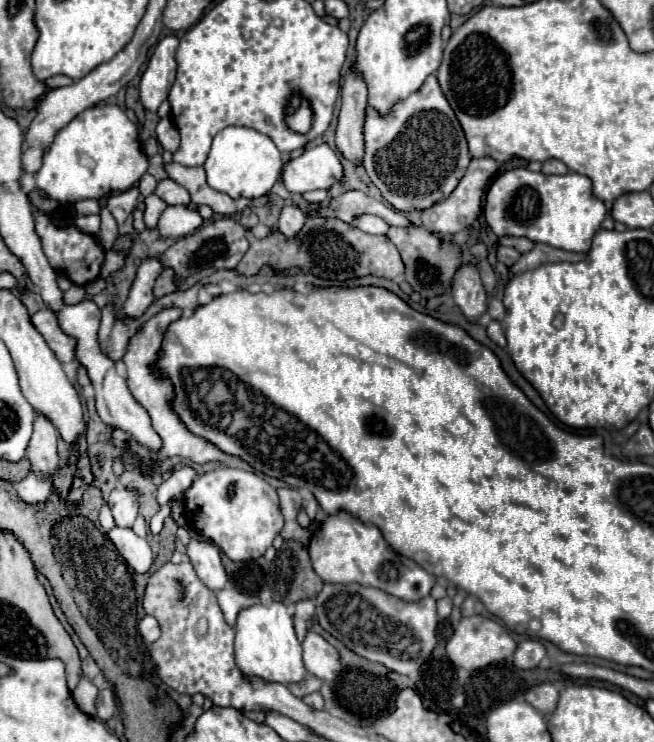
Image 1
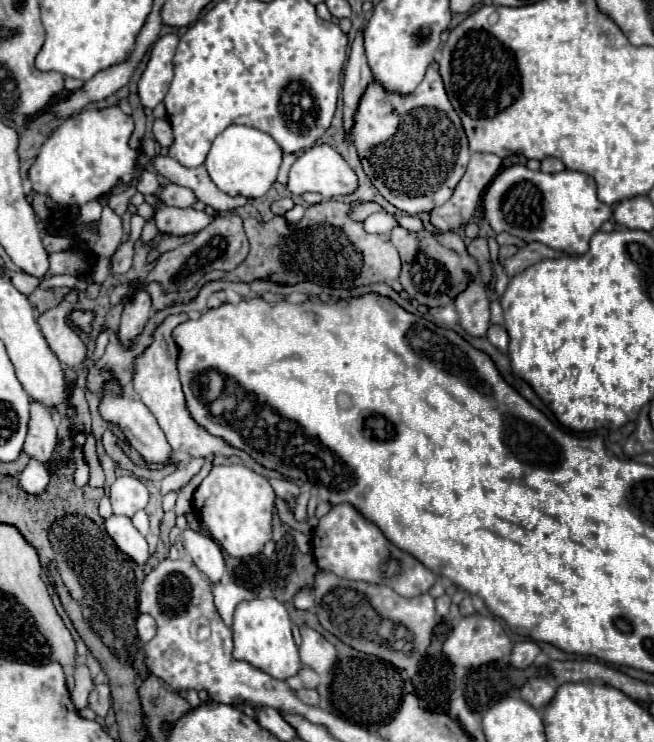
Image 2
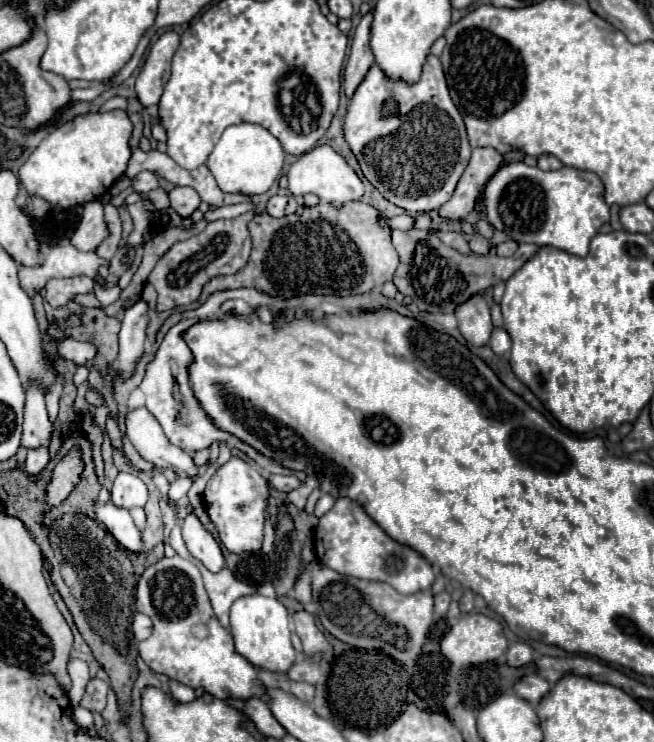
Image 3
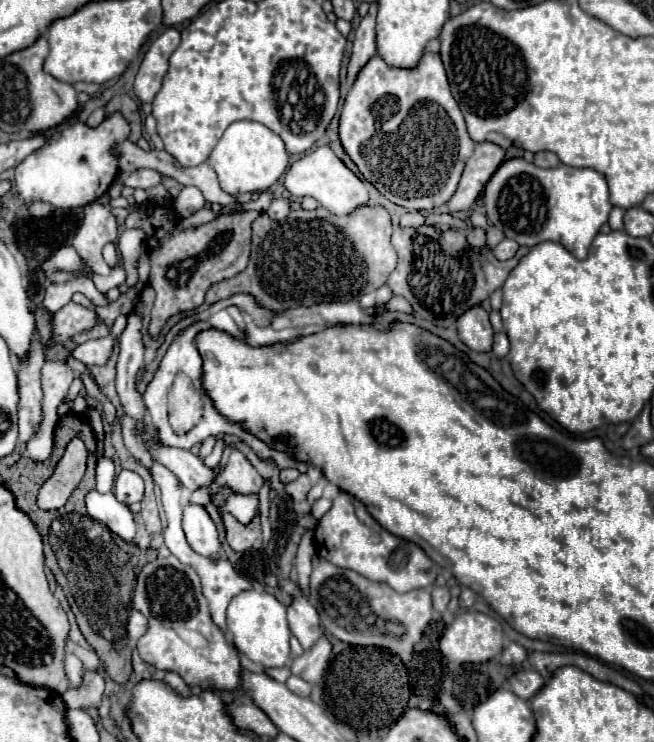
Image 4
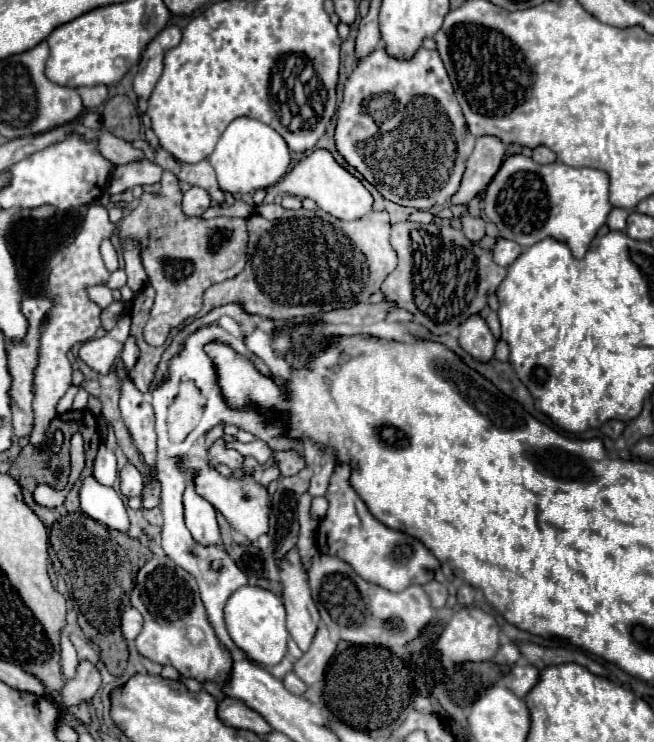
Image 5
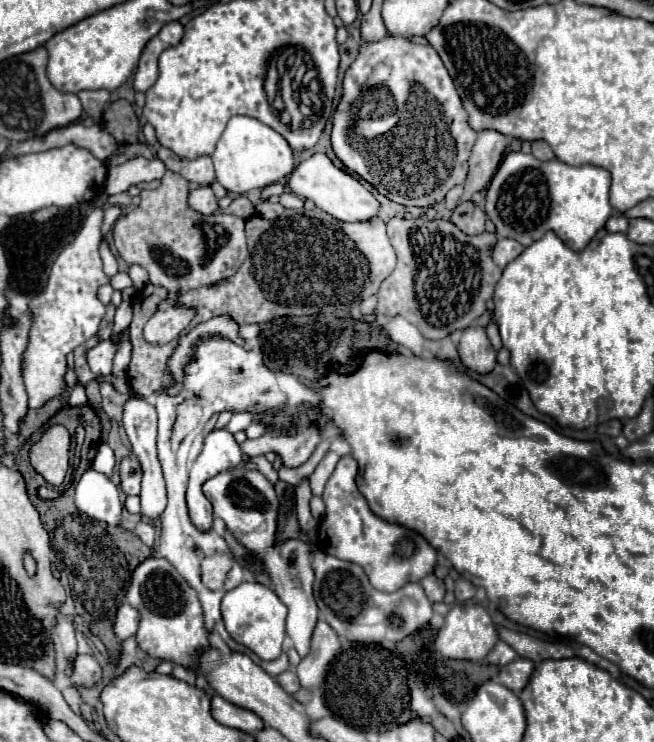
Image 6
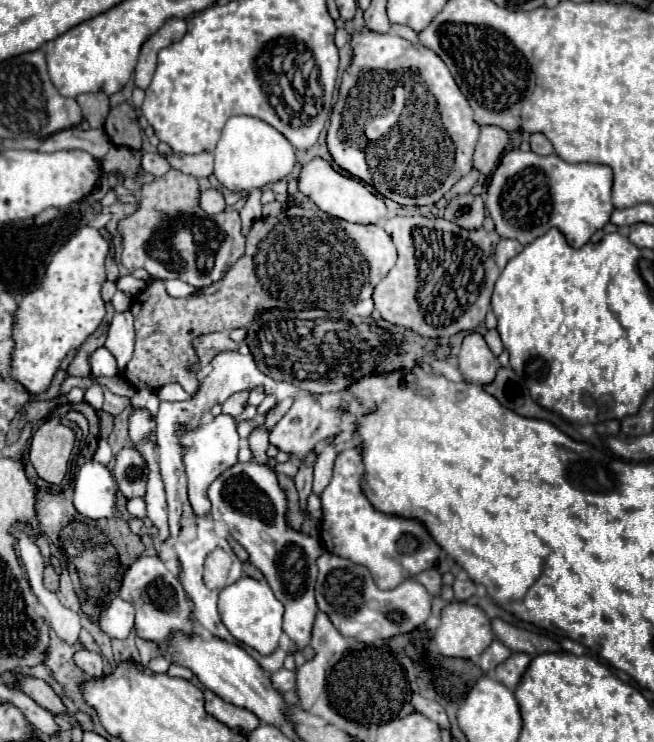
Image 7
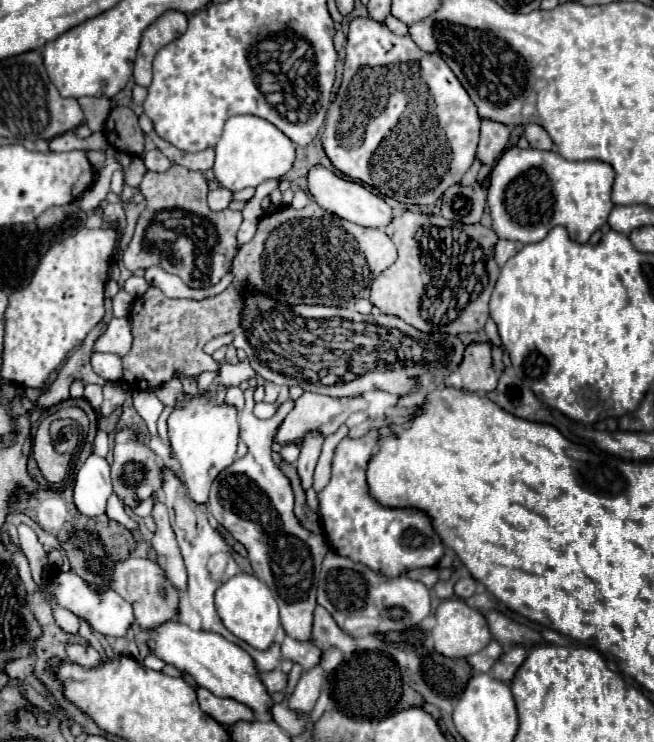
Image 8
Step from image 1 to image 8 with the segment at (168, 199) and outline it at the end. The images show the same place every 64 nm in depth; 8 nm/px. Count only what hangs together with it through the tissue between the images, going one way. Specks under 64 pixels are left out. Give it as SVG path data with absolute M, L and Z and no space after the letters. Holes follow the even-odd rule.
M216 188L216 190L210 190L208 194L208 206L212 210L224 210L228 208L230 202L232 202L232 192L226 188Z

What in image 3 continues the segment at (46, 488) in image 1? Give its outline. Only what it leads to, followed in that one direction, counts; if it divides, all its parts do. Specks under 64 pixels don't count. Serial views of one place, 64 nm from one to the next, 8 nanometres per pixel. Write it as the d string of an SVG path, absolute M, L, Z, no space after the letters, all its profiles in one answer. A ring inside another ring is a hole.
M36 446L36 448L28 448L28 458L26 458L26 472L30 478L38 478L38 474L42 472L42 468L48 464L50 454L48 454L48 446Z

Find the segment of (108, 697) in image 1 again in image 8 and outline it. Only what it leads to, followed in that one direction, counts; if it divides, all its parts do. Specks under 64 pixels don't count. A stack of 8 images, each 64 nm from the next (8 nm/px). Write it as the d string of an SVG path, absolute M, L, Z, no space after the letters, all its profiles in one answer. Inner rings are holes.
M68 642L66 644L66 654L72 662L84 664L84 666L96 666L100 664L100 654L88 646L88 644L80 644L80 642Z

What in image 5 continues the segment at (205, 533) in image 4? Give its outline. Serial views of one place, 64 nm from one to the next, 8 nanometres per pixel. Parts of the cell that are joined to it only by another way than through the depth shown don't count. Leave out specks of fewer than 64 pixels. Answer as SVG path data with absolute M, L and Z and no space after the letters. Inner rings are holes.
M190 482L184 492L184 516L194 540L200 540L200 544L222 542L220 530L216 524L216 510L212 508L210 502L206 502L202 496L196 494L194 482Z

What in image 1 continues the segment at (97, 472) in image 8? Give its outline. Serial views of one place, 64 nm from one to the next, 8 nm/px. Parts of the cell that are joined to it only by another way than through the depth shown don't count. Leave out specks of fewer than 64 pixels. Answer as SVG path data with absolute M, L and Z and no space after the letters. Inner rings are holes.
M114 526L112 530L108 530L108 536L116 544L118 552L128 560L128 564L132 564L132 568L136 572L140 572L140 574L148 572L154 558L152 558L152 550L144 538L134 534L132 528L122 528L122 526Z

